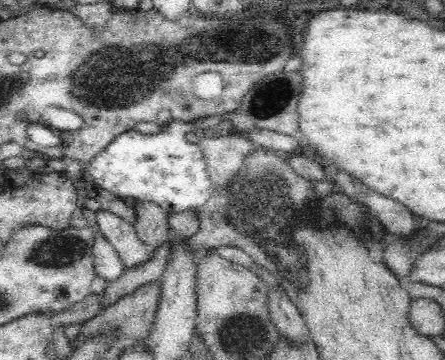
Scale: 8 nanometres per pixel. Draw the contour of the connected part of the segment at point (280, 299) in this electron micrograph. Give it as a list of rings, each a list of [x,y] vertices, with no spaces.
[[[282,287],[269,288],[268,299],[271,320],[279,333],[290,337],[294,343],[304,343],[304,340],[310,338],[309,329],[300,315],[301,311]]]

